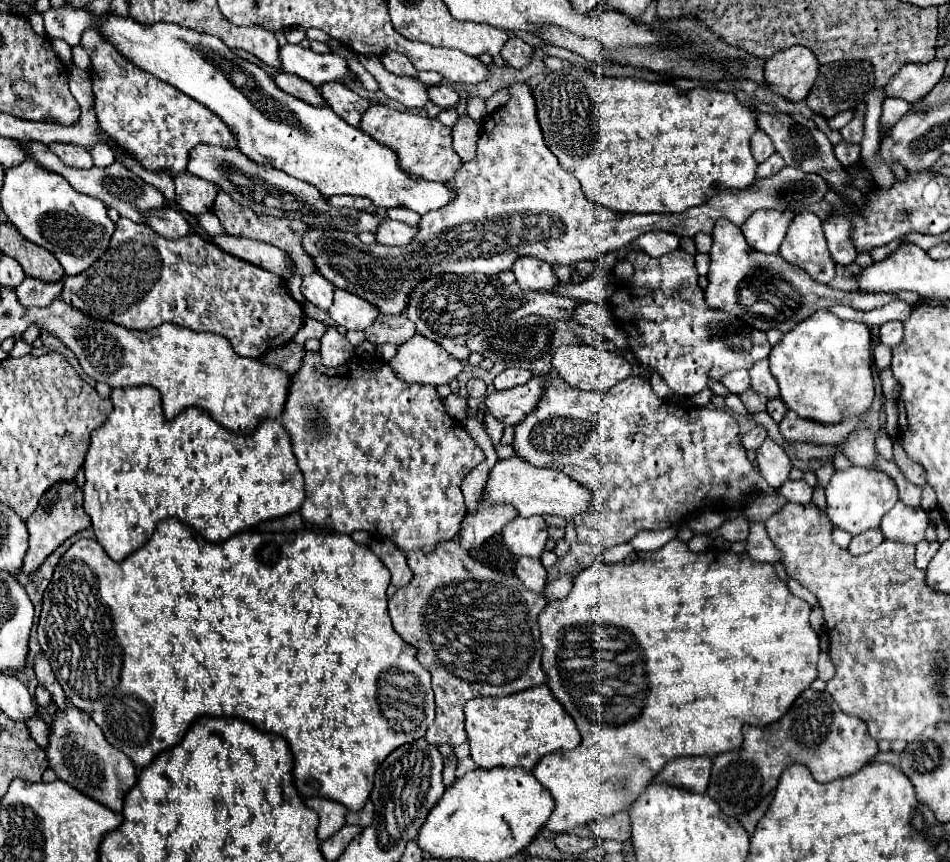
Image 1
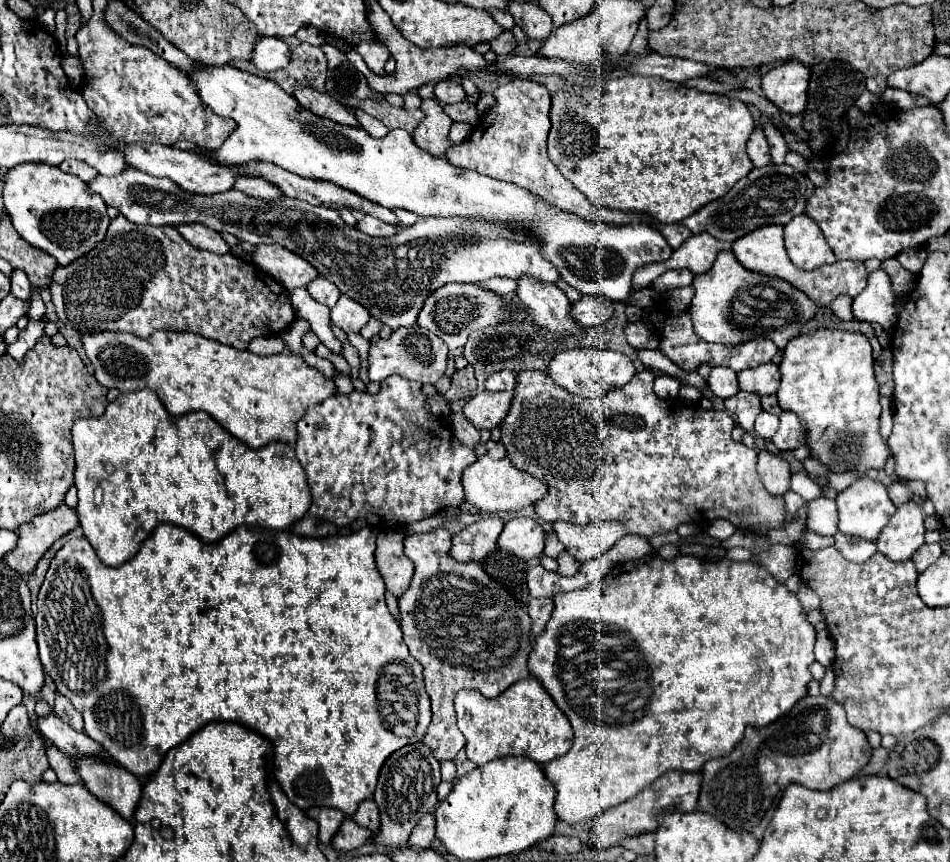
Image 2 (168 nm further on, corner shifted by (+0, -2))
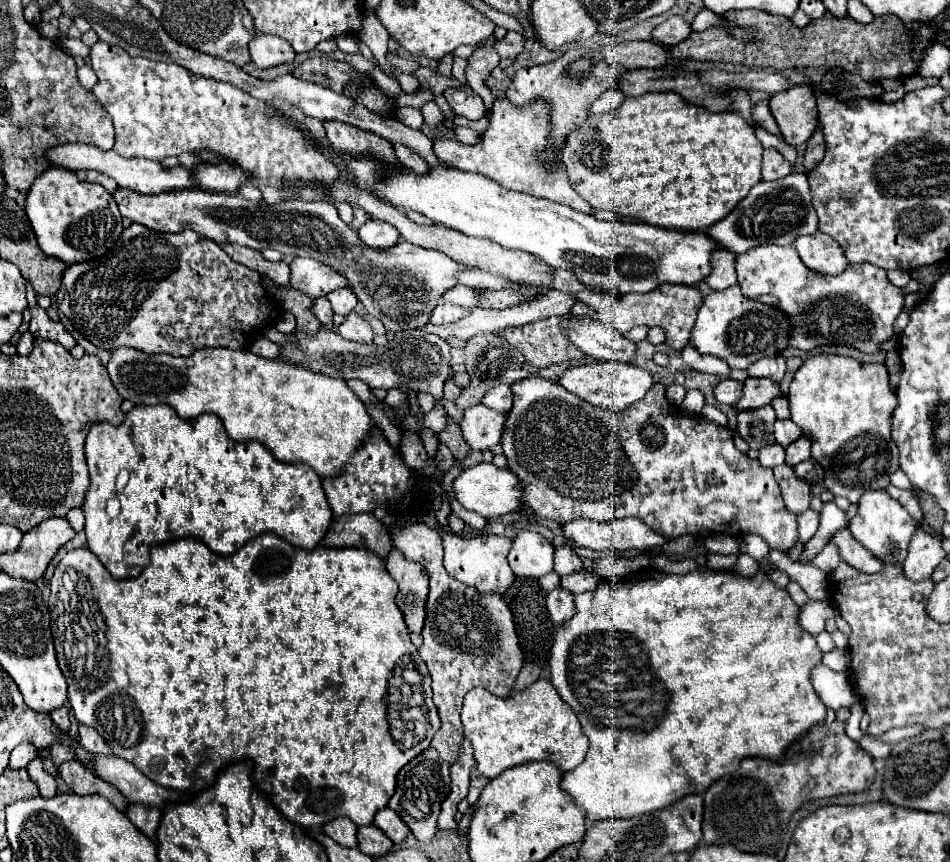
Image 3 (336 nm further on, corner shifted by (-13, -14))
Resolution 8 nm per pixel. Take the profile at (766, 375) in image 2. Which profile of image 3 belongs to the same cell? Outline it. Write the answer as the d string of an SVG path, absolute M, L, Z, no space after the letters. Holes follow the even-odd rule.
M748 377L744 381L744 395L742 399L734 405L734 409L738 411L746 411L746 409L758 409L764 405L770 405L774 397L780 397L780 383L772 381L772 379L752 379Z

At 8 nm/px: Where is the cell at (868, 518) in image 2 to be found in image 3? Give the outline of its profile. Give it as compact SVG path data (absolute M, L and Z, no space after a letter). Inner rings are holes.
M866 491L858 503L858 513L850 521L850 533L856 541L860 541L868 551L872 551L884 563L902 563L908 551L910 535L916 529L914 519L908 511L892 499L886 491Z

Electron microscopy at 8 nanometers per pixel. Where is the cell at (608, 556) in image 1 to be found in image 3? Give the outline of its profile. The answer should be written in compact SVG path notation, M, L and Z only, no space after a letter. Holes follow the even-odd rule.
M556 587L548 593L546 607L548 607L552 623L560 625L574 615L574 595L570 591L564 591L562 587Z

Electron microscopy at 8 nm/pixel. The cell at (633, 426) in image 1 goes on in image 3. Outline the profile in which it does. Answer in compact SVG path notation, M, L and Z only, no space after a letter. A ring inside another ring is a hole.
M530 377L530 379L522 379L518 383L512 385L514 391L514 405L506 417L506 425L504 425L504 433L502 433L502 441L500 445L504 447L504 455L508 459L508 469L512 473L518 475L518 479L524 485L524 497L522 503L524 507L528 507L532 513L544 517L544 519L552 519L558 525L570 523L574 519L592 519L592 521L612 521L612 519L624 519L624 517L636 517L640 521L644 521L652 531L664 535L666 539L676 539L682 535L716 535L716 533L726 533L736 537L738 533L758 533L760 537L764 537L764 541L770 545L770 549L778 549L778 551L788 551L798 543L798 531L796 531L796 515L790 513L782 499L780 499L780 489L778 483L772 475L772 469L766 469L758 463L758 459L750 459L748 455L740 453L734 447L734 431L730 427L722 427L716 425L712 421L708 421L704 415L694 415L694 413L686 413L684 409L674 409L668 399L666 399L666 387L662 383L654 383L650 387L650 391L646 393L644 399L636 401L634 405L626 407L624 411L608 411L608 409L600 409L594 407L586 401L582 401L580 397L572 395L570 391L566 391L560 383L548 381L548 379L540 379L540 377Z

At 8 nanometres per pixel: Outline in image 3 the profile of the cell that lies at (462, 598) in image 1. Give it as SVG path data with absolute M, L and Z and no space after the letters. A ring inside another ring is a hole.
M424 523L408 525L396 533L394 547L398 547L410 561L422 563L430 575L420 657L430 669L434 703L442 719L442 725L432 739L432 747L446 763L452 765L460 757L464 739L460 723L464 695L474 687L484 687L498 697L508 697L524 665L524 649L520 647L520 639L516 635L512 611L500 593L480 593L476 587L468 587L448 575L442 565L442 537L436 529Z

